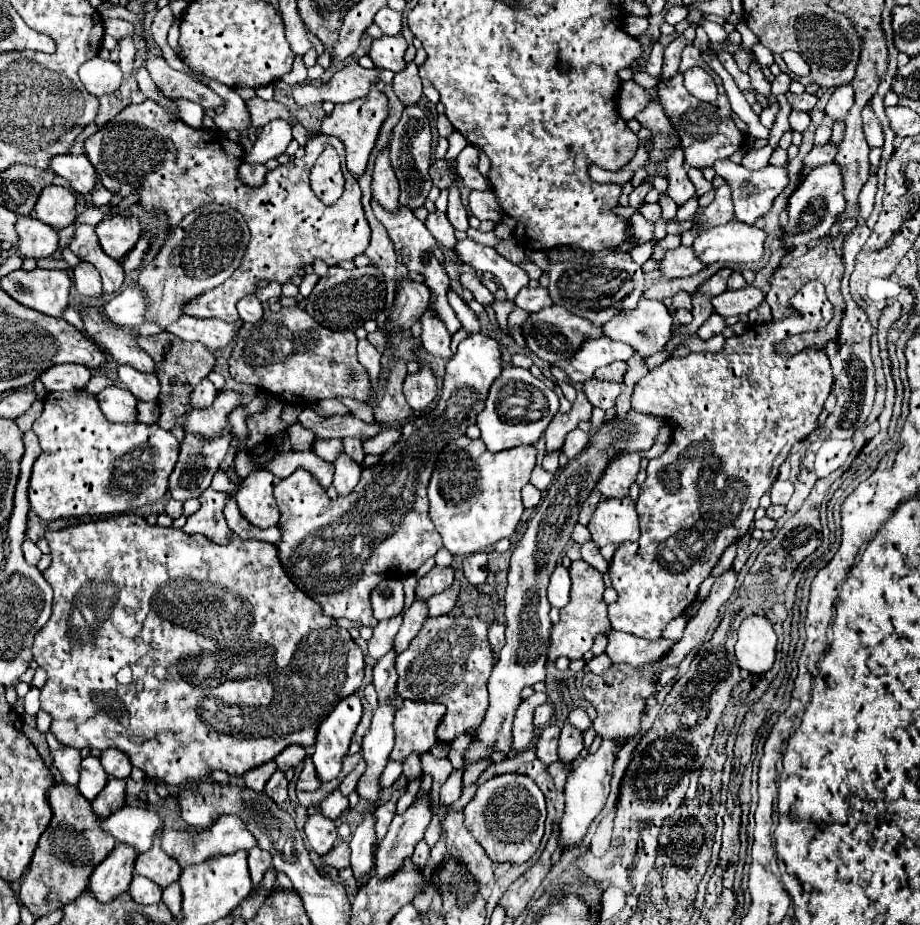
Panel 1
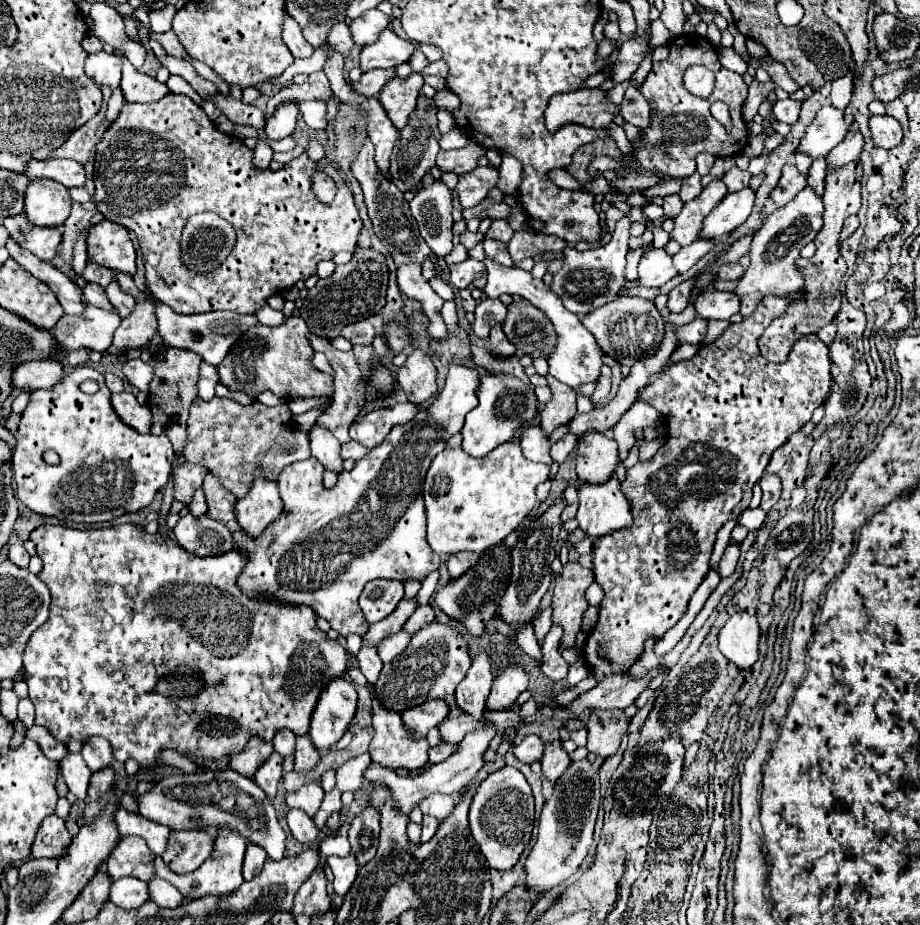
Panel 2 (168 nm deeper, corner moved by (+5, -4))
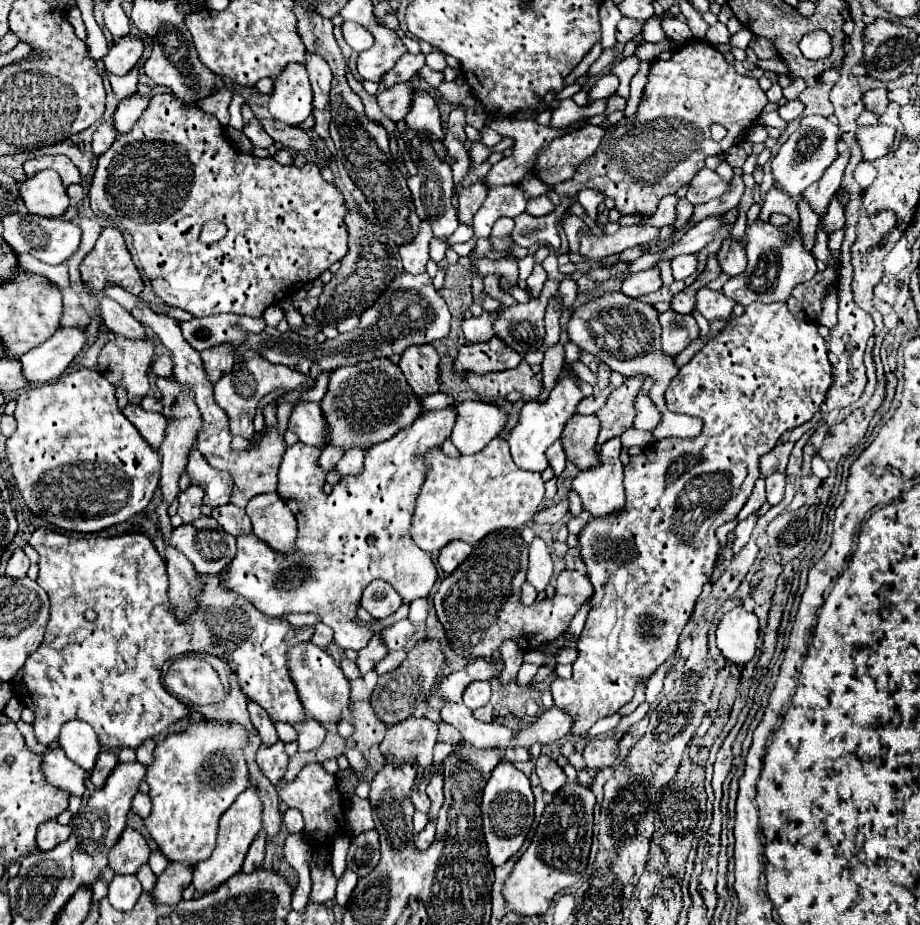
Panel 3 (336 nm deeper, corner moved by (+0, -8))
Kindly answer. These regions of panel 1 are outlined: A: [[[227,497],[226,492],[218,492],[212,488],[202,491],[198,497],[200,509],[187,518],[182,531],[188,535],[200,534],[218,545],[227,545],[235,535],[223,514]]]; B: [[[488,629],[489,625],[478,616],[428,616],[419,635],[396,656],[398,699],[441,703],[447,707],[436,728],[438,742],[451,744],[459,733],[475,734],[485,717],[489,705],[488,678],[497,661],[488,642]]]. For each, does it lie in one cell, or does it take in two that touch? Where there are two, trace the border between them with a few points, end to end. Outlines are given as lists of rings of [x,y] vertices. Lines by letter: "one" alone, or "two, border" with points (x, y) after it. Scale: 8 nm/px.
A: one
B: one

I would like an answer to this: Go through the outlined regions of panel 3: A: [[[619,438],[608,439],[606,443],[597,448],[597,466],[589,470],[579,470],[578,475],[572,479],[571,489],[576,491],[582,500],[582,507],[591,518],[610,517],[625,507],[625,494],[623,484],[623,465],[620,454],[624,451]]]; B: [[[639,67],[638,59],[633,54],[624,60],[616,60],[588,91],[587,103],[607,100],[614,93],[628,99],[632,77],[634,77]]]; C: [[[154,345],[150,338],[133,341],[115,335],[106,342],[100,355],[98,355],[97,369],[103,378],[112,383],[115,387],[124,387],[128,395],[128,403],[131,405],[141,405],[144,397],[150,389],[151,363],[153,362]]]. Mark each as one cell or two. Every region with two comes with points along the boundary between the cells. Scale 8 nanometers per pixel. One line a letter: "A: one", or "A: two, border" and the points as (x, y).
A: one
B: two, border (606, 73), (613, 74), (618, 79), (617, 92)
C: one

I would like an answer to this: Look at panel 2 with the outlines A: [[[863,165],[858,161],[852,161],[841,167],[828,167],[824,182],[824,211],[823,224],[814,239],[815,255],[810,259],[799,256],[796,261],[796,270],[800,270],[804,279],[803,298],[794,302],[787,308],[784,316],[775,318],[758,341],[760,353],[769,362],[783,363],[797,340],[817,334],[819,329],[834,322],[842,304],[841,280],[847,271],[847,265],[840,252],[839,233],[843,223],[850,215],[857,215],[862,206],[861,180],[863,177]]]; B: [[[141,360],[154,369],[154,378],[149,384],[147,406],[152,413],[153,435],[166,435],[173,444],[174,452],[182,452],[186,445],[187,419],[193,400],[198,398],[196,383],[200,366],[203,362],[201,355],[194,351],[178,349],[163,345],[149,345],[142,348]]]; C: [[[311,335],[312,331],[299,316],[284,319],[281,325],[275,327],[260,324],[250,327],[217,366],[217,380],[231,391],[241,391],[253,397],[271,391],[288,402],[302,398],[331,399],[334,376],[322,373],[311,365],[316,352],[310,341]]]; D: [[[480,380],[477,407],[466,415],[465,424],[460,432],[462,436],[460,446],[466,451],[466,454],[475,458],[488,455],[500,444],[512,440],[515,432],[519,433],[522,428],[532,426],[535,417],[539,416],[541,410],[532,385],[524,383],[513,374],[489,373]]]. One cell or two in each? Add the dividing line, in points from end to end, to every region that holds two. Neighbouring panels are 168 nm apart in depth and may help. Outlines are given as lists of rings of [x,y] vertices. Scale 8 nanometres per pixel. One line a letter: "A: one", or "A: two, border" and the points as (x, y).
A: one
B: one
C: one
D: one

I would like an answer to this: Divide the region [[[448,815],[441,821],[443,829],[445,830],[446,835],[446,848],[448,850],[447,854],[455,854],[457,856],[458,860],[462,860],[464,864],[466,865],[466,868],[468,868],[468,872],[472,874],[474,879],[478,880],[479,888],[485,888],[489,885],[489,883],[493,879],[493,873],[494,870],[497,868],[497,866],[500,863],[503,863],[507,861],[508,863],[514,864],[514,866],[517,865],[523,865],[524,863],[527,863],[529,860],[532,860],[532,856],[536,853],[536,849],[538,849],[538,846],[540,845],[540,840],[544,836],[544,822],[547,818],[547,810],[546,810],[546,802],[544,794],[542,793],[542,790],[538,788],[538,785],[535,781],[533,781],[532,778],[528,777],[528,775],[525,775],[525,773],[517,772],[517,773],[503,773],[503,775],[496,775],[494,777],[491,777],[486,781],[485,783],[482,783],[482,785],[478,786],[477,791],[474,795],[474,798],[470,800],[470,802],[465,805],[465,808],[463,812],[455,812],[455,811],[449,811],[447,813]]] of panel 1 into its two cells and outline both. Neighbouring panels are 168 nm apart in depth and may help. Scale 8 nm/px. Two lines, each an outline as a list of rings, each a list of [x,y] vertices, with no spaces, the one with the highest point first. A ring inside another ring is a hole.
[[[517,772],[496,775],[478,786],[463,815],[466,828],[484,848],[487,857],[498,864],[507,861],[517,866],[532,860],[536,853],[544,836],[547,810],[537,783],[525,773]]]
[[[449,811],[447,814],[441,821],[446,832],[447,854],[455,854],[458,860],[462,860],[468,872],[478,880],[479,888],[485,888],[492,881],[494,870],[499,864],[486,856],[484,848],[470,834],[463,812]]]

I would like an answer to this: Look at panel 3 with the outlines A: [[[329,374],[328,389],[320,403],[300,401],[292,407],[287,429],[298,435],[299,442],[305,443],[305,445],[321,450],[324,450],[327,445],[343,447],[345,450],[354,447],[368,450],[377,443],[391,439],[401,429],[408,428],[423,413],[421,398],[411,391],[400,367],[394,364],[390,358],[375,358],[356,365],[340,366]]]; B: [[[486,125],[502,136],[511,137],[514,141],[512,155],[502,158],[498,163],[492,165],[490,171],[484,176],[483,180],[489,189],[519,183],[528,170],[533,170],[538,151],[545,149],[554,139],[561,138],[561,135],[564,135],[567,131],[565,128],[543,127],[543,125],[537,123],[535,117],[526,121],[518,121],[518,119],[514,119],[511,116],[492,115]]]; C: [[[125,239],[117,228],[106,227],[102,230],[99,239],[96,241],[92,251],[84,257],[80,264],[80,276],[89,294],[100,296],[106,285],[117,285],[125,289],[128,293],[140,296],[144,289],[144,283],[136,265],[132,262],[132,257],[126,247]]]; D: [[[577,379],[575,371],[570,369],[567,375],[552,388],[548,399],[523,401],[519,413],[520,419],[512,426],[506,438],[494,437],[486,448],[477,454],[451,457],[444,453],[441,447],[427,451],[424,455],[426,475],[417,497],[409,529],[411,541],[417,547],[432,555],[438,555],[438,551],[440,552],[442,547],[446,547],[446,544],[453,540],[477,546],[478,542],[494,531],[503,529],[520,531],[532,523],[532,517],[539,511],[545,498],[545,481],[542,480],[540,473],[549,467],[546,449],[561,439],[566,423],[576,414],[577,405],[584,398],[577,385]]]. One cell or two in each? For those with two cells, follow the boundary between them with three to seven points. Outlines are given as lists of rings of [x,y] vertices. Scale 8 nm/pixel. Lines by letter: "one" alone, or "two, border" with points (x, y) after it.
A: two, border (319, 403), (318, 405), (326, 425), (326, 433), (324, 435), (326, 445)
B: one
C: one
D: two, border (505, 439), (513, 462), (525, 470), (537, 471), (539, 473)

